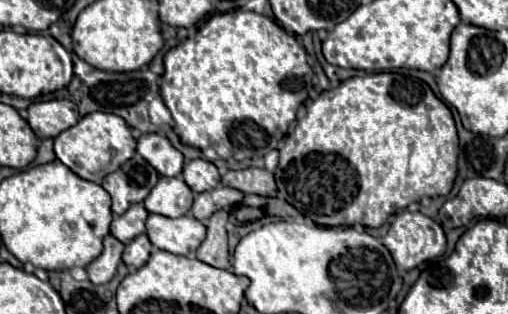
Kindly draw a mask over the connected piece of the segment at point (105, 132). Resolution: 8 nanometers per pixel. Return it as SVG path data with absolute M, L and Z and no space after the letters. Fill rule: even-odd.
M95 111L81 117L77 125L65 129L55 137L55 155L81 179L101 183L107 173L113 173L115 169L119 169L121 163L135 155L135 139L129 125L121 117Z

